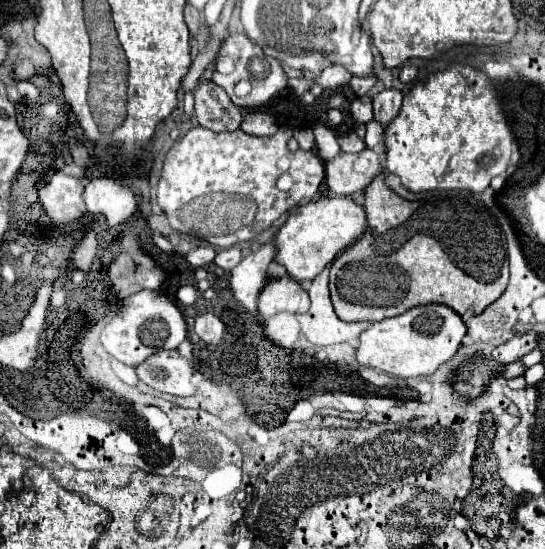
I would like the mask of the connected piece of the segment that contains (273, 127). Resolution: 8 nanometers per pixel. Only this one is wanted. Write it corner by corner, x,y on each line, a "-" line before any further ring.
249,113
245,115
243,123
241,123
241,131
245,131
247,135
255,135
255,137
269,137
277,133
277,123
271,115
267,113

